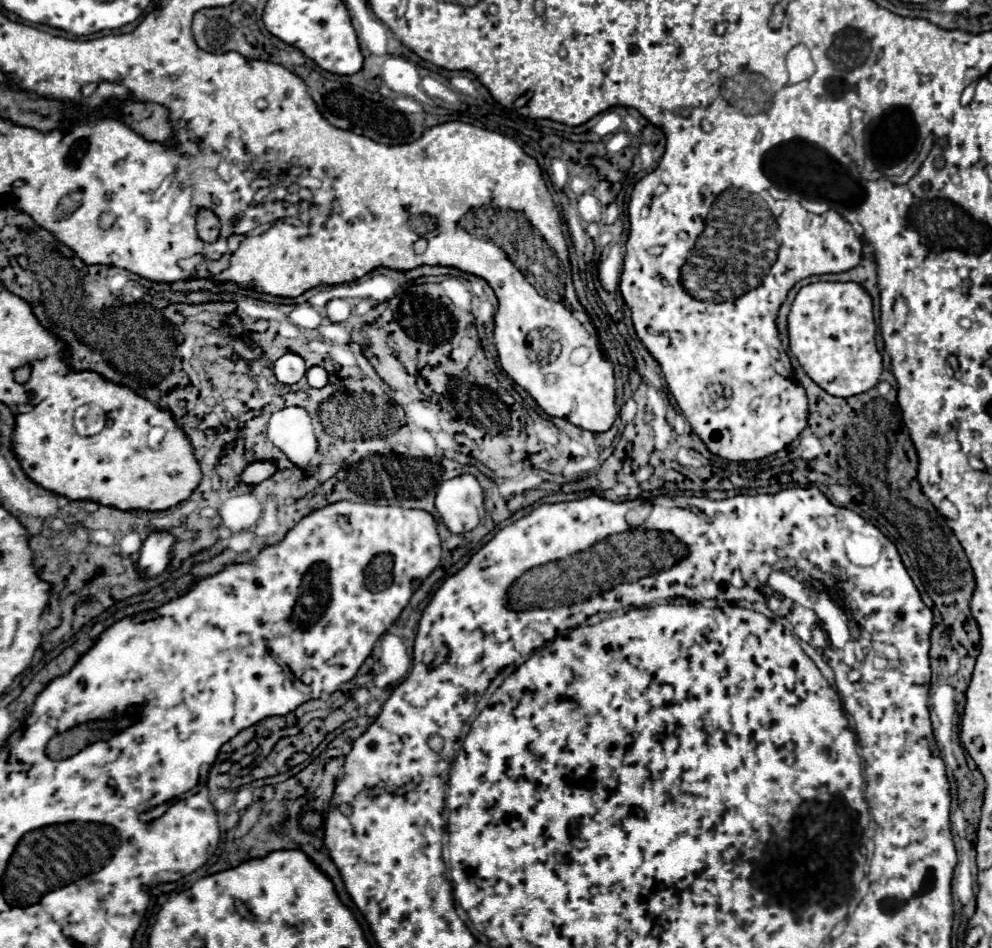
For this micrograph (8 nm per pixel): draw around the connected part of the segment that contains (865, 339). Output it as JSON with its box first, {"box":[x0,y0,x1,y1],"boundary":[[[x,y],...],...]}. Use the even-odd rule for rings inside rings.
{"box":[790,283,882,397],"boundary":[[[810,283],[802,287],[790,307],[790,351],[808,377],[836,397],[852,397],[872,389],[882,375],[882,355],[876,347],[876,323],[868,291],[850,283]]]}

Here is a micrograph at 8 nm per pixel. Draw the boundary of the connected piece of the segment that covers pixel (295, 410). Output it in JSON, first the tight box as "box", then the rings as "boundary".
{"box":[266,405,318,477],"boundary":[[[294,405],[276,411],[270,417],[266,435],[290,463],[298,465],[304,477],[310,477],[310,469],[318,455],[318,439],[314,435],[310,413],[304,407]]]}

